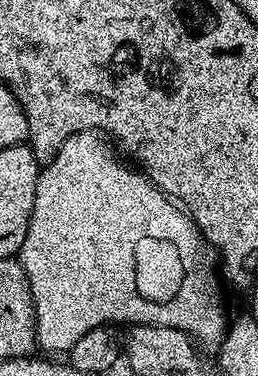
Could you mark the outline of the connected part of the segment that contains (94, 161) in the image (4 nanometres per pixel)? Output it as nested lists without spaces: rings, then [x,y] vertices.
[[[100,133],[76,134],[67,140],[67,144],[63,144],[63,148],[59,148],[59,152],[51,161],[44,163],[43,169],[38,173],[35,204],[31,212],[27,236],[17,253],[21,267],[27,272],[32,300],[37,309],[38,347],[45,352],[53,352],[49,350],[67,352],[81,337],[87,336],[87,332],[91,332],[100,326],[108,327],[113,324],[109,322],[129,322],[128,324],[140,324],[142,326],[166,326],[167,328],[182,330],[190,338],[200,343],[202,347],[216,348],[220,346],[221,341],[225,339],[227,318],[224,318],[225,310],[221,307],[221,294],[217,291],[219,274],[215,269],[215,262],[209,258],[201,258],[201,253],[207,250],[207,246],[202,239],[200,230],[194,226],[192,218],[185,213],[176,201],[170,200],[158,186],[154,186],[141,173],[140,169],[134,168],[132,165],[129,165],[130,167],[124,166],[113,155],[112,149],[114,150],[114,147]]]

